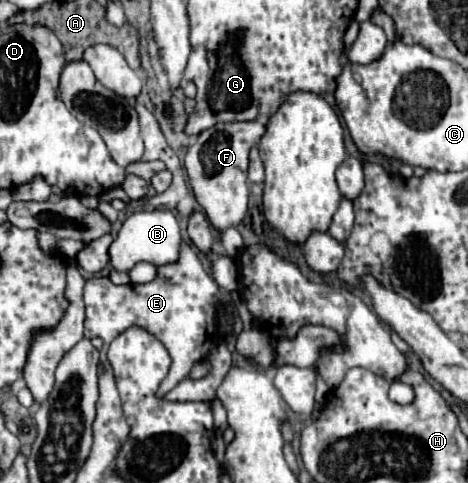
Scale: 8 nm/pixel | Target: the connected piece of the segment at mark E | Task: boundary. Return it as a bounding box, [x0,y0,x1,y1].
[85,243,217,397]

